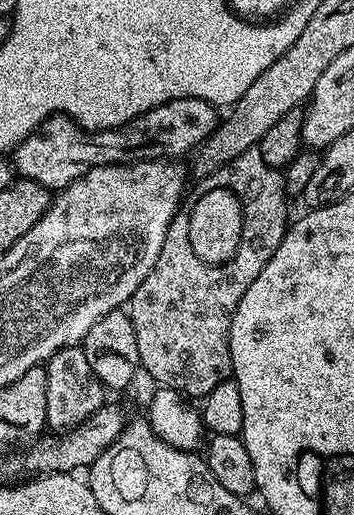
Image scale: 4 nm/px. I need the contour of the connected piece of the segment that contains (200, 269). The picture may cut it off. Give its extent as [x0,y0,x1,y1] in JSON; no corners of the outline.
[130,147,290,398]

